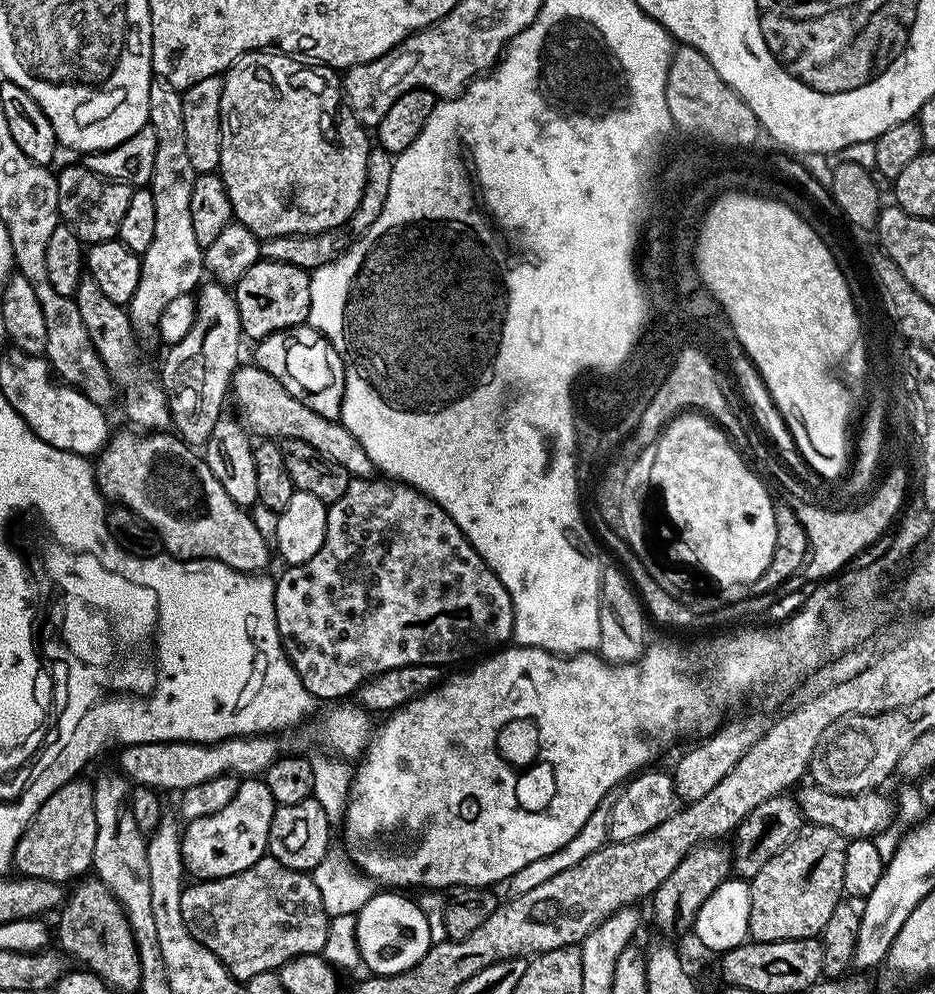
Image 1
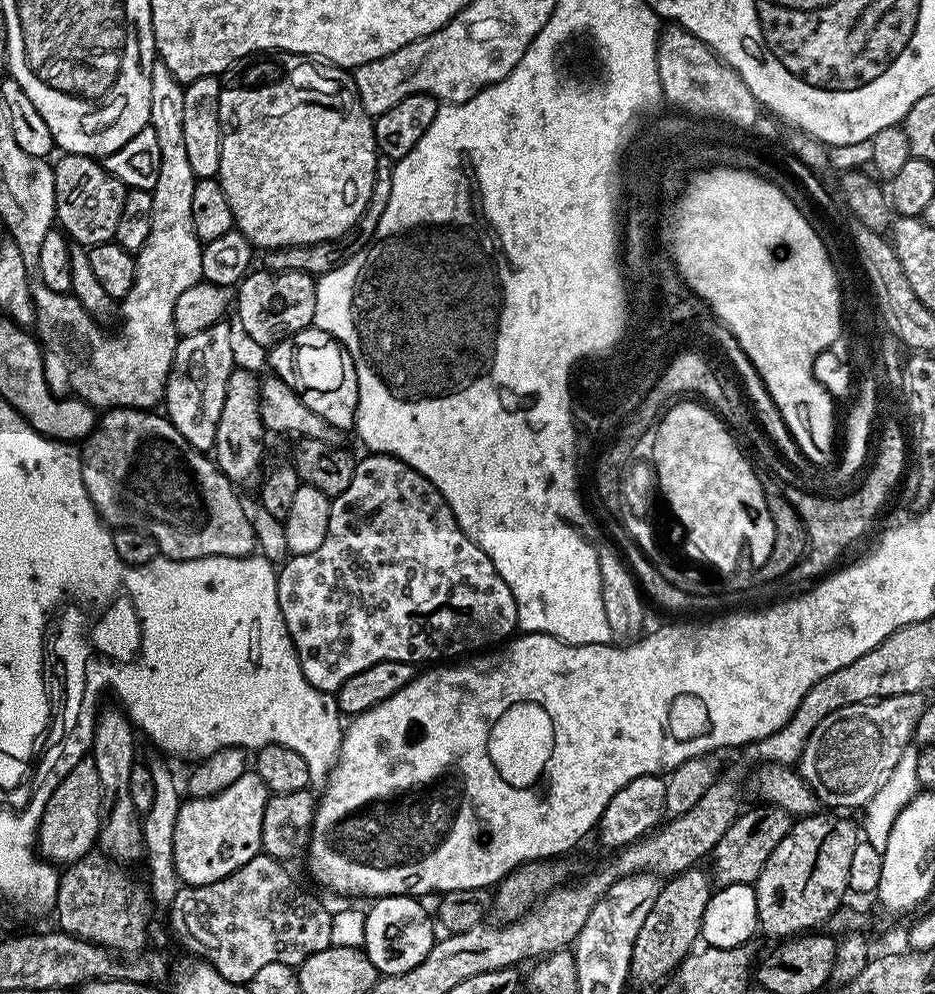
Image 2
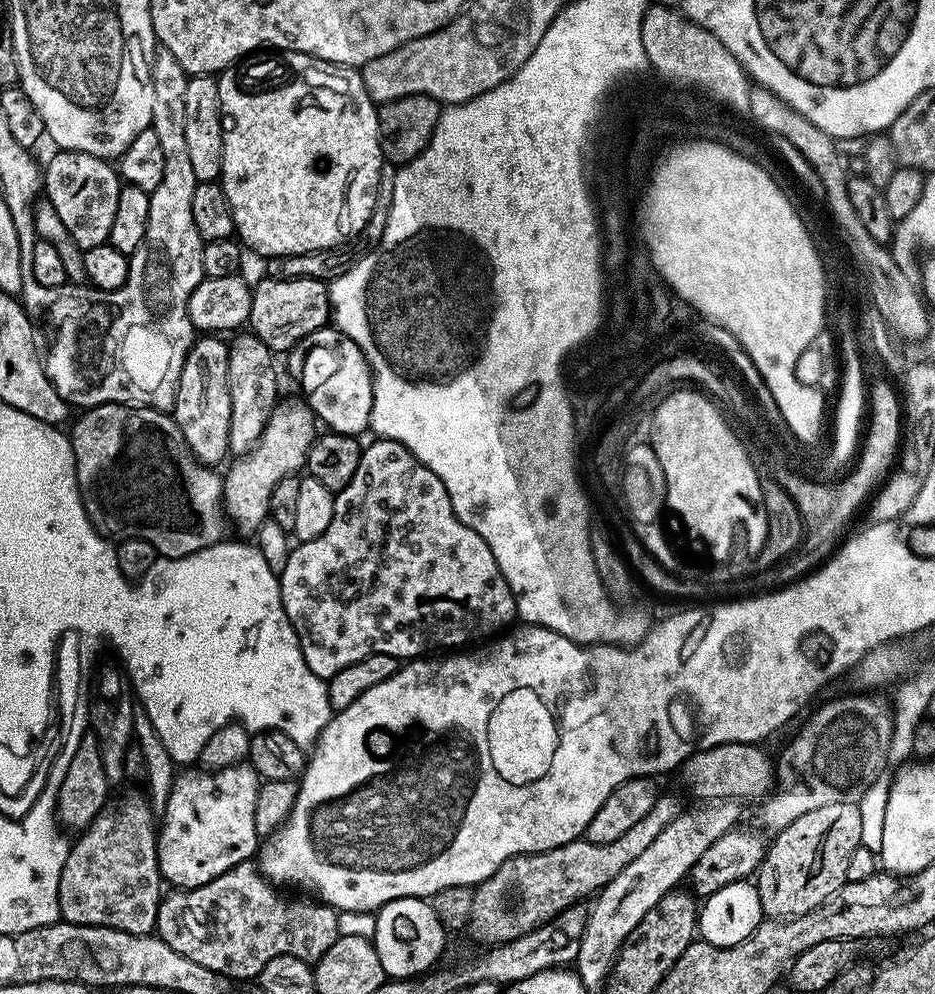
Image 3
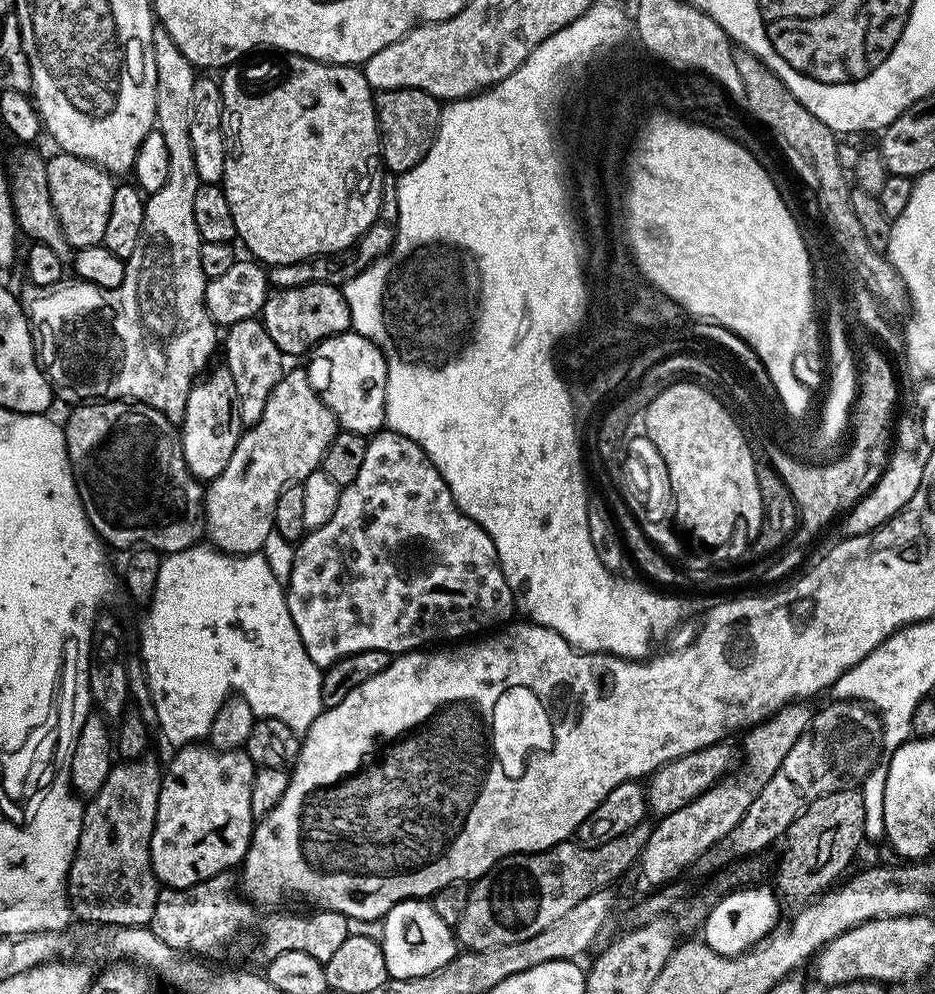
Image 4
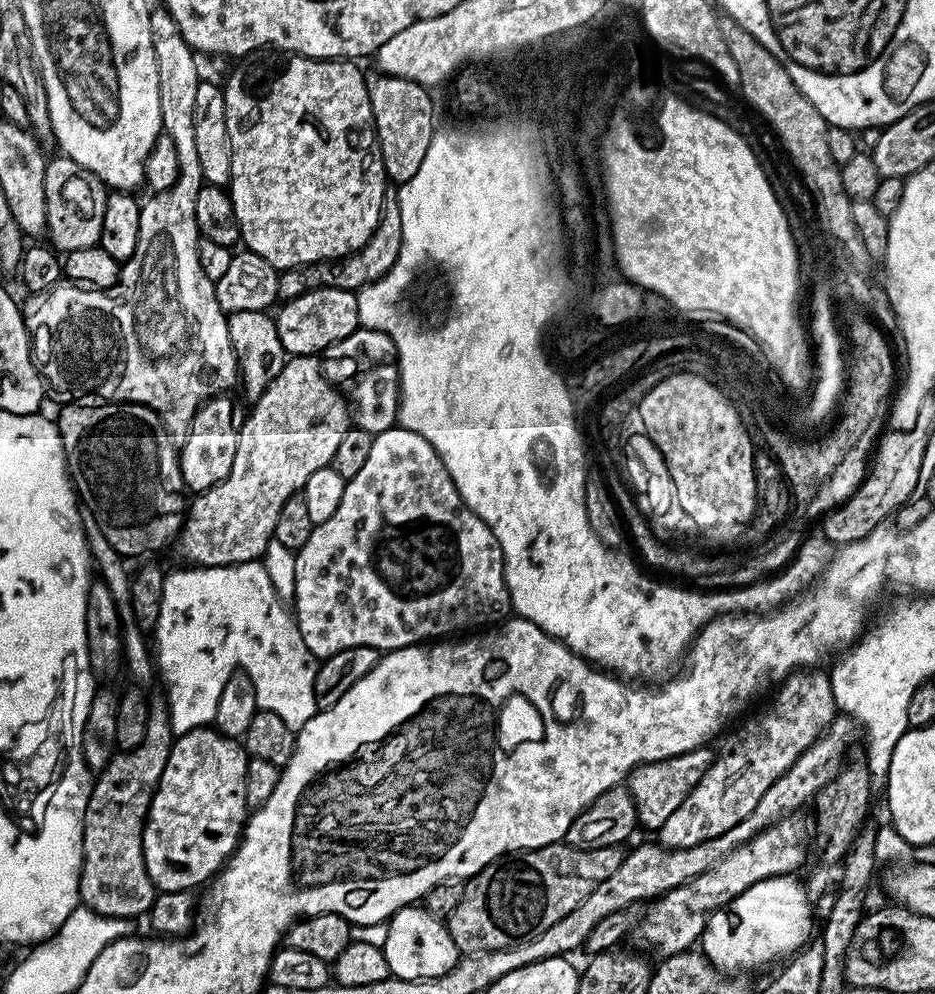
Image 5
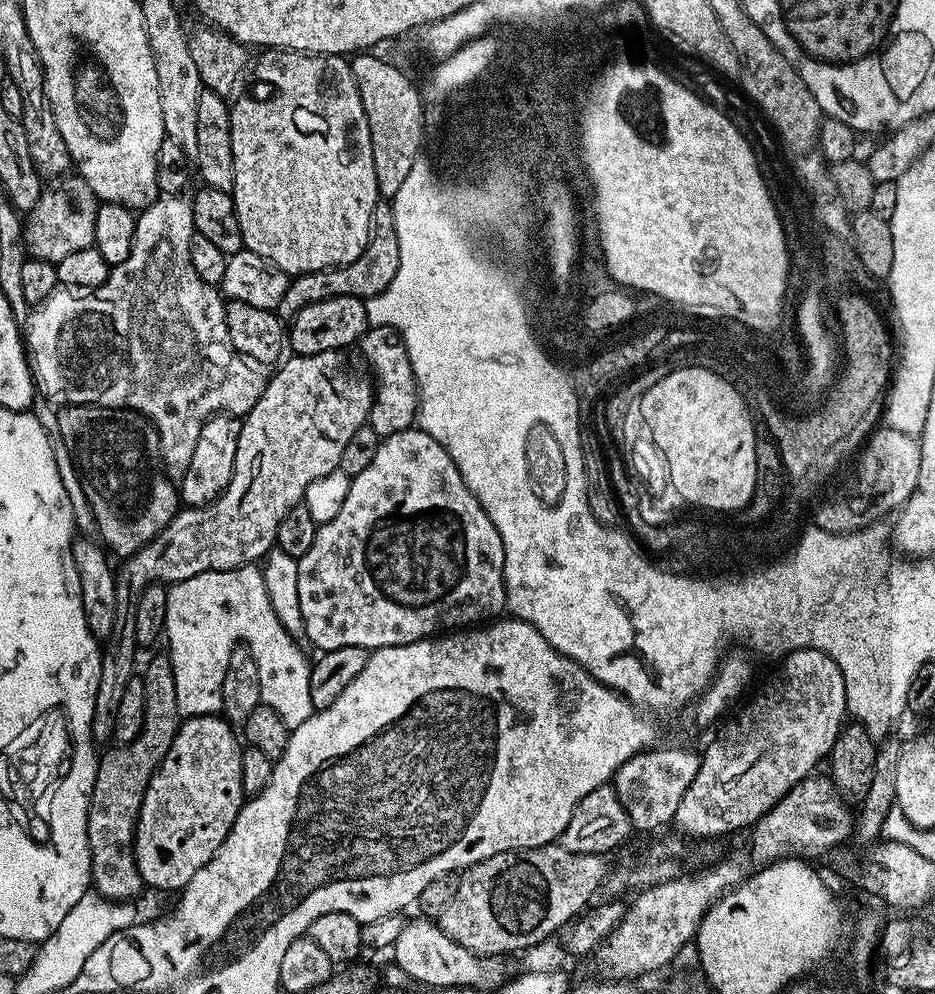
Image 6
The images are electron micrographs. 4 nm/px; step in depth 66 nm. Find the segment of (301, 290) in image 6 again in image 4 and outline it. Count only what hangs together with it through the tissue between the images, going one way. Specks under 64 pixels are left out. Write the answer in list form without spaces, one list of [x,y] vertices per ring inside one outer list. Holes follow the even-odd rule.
[[[392,174],[385,175],[384,185],[382,186],[382,202],[380,203],[380,213],[378,218],[366,230],[366,234],[361,236],[359,241],[351,248],[341,252],[332,252],[328,256],[311,256],[302,258],[298,262],[286,262],[285,264],[273,264],[267,269],[268,283],[273,289],[293,288],[294,286],[306,286],[307,284],[335,284],[343,286],[348,281],[353,280],[362,270],[366,270],[378,258],[382,258],[392,249],[392,243],[396,237],[396,219],[398,218],[398,190],[396,189],[397,177]]]

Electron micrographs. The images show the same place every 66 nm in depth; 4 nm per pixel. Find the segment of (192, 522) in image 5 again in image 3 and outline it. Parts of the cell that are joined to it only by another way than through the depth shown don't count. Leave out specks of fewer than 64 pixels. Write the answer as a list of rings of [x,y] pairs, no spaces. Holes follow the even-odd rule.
[[[299,402],[293,408],[283,408],[277,406],[273,408],[270,418],[266,422],[266,430],[262,430],[260,440],[252,448],[252,451],[246,456],[233,459],[227,465],[228,473],[223,473],[224,481],[224,511],[227,519],[241,532],[241,537],[252,538],[268,519],[268,507],[270,506],[270,494],[278,482],[282,482],[284,476],[295,476],[308,463],[308,452],[312,449],[312,444],[316,441],[318,435],[318,421],[307,403]]]

